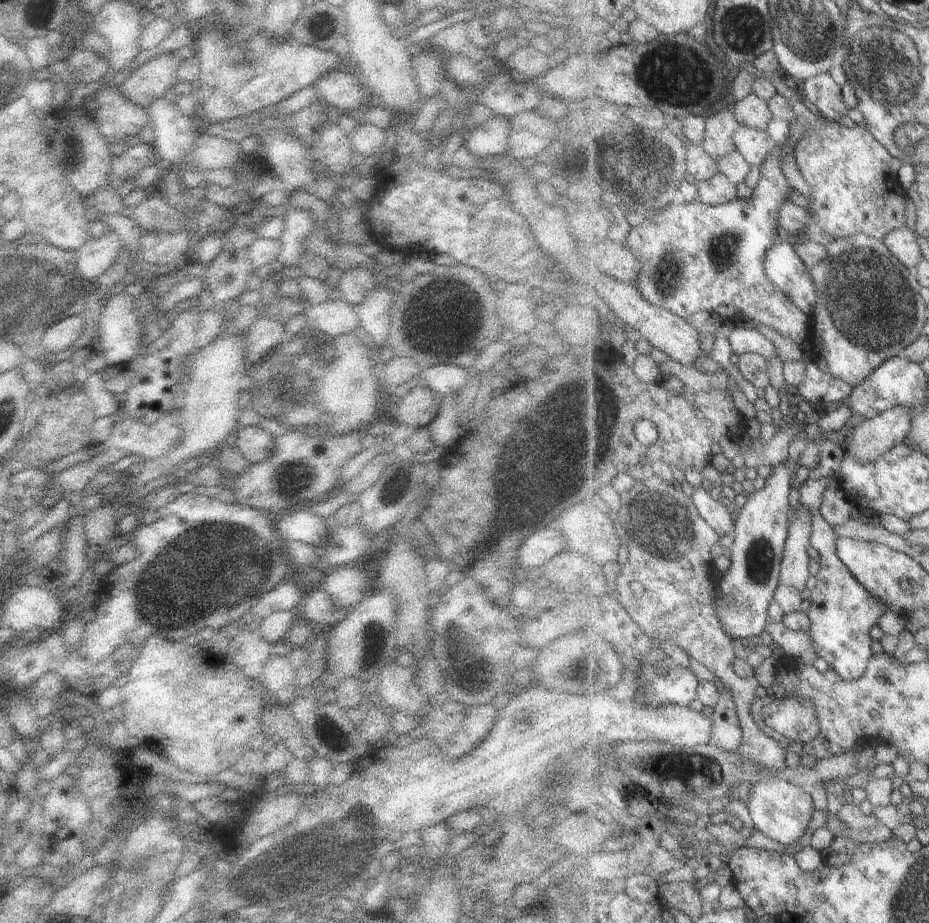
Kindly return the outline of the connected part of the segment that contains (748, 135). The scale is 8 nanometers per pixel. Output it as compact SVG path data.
M742 125L735 134L738 150L751 165L762 168L763 162L773 152L776 143L768 131Z

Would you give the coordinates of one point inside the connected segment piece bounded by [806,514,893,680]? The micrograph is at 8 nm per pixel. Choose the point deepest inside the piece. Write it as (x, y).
(843, 612)

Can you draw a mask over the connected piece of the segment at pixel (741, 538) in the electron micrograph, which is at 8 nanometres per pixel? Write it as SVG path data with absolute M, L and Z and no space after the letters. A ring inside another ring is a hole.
M789 461L780 463L774 468L773 473L766 479L766 484L748 496L747 503L737 515L735 530L735 543L732 550L732 565L728 572L723 575L720 584L721 596L717 599L717 609L719 617L722 619L726 631L733 637L740 638L742 641L754 640L762 634L768 627L770 617L768 606L775 600L775 594L781 585L781 570L783 567L787 542L791 535L792 520L790 512L795 511L797 503L798 486L804 479L805 471Z

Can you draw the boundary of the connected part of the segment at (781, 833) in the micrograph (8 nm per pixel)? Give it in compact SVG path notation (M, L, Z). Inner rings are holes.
M770 779L756 783L750 792L748 808L755 828L766 837L785 845L793 845L798 840L802 840L816 814L814 798L802 786L782 779Z

